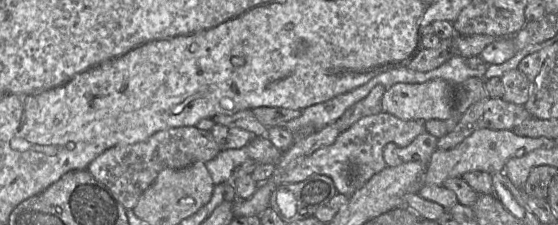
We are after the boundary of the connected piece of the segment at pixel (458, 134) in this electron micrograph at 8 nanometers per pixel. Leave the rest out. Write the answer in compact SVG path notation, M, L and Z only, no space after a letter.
M487 97L471 105L452 132L437 141L437 149L449 150L479 129L512 130L532 118L523 105Z

